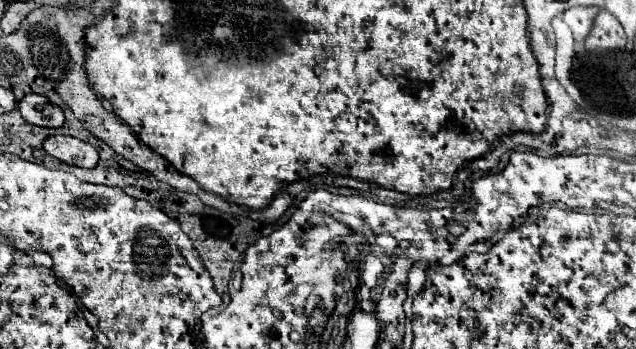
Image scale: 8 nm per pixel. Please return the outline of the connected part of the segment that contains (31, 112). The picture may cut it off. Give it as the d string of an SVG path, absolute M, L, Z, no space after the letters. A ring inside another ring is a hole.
M27 94L21 102L19 102L19 112L21 116L35 126L45 126L45 128L59 128L65 124L65 116L63 110L49 102L45 96L41 94Z

